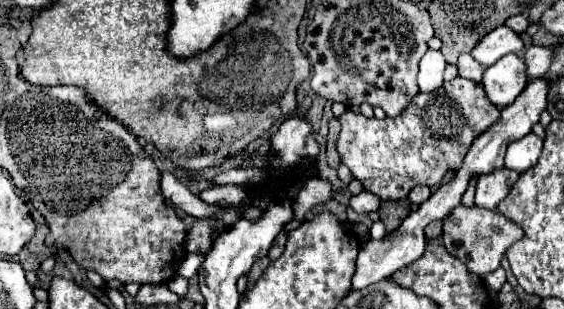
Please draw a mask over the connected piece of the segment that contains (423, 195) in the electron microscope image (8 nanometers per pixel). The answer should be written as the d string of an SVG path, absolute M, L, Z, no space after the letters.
M417 186L408 195L411 203L422 204L431 196L431 190L427 186Z

